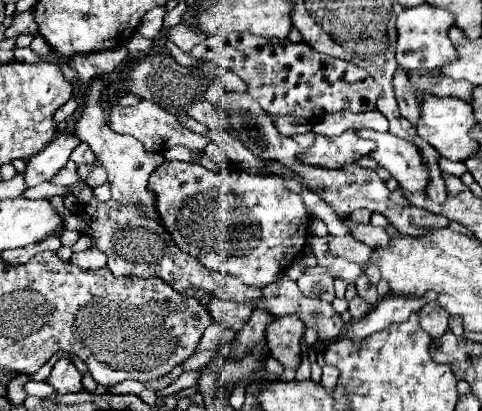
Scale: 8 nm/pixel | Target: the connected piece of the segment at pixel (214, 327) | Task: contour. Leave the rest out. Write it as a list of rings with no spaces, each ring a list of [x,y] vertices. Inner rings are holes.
[[[210,324],[210,326],[206,328],[206,332],[202,334],[202,340],[200,340],[198,348],[204,348],[204,350],[218,348],[218,340],[220,340],[222,330],[224,330],[224,326],[220,326],[220,324]]]

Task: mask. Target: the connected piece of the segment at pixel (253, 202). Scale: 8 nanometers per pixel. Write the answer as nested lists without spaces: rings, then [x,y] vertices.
[[[170,160],[164,162],[156,174],[152,174],[148,186],[156,192],[158,214],[176,246],[200,260],[202,266],[210,270],[240,276],[246,286],[262,288],[276,280],[280,272],[288,268],[304,250],[310,214],[304,208],[302,196],[290,192],[280,176],[260,176],[242,170],[210,172],[200,164]]]

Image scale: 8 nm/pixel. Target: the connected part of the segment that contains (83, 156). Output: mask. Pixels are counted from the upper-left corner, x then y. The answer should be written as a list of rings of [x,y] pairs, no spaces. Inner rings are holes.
[[[82,142],[74,152],[72,152],[72,156],[70,156],[70,160],[74,160],[78,166],[80,164],[94,164],[94,154],[92,154],[92,150]]]

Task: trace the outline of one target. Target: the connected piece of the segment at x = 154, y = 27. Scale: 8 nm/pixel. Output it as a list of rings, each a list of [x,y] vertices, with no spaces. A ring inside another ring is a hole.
[[[156,7],[148,11],[143,17],[137,32],[148,39],[158,37],[163,28],[163,18],[166,14],[166,7]]]

